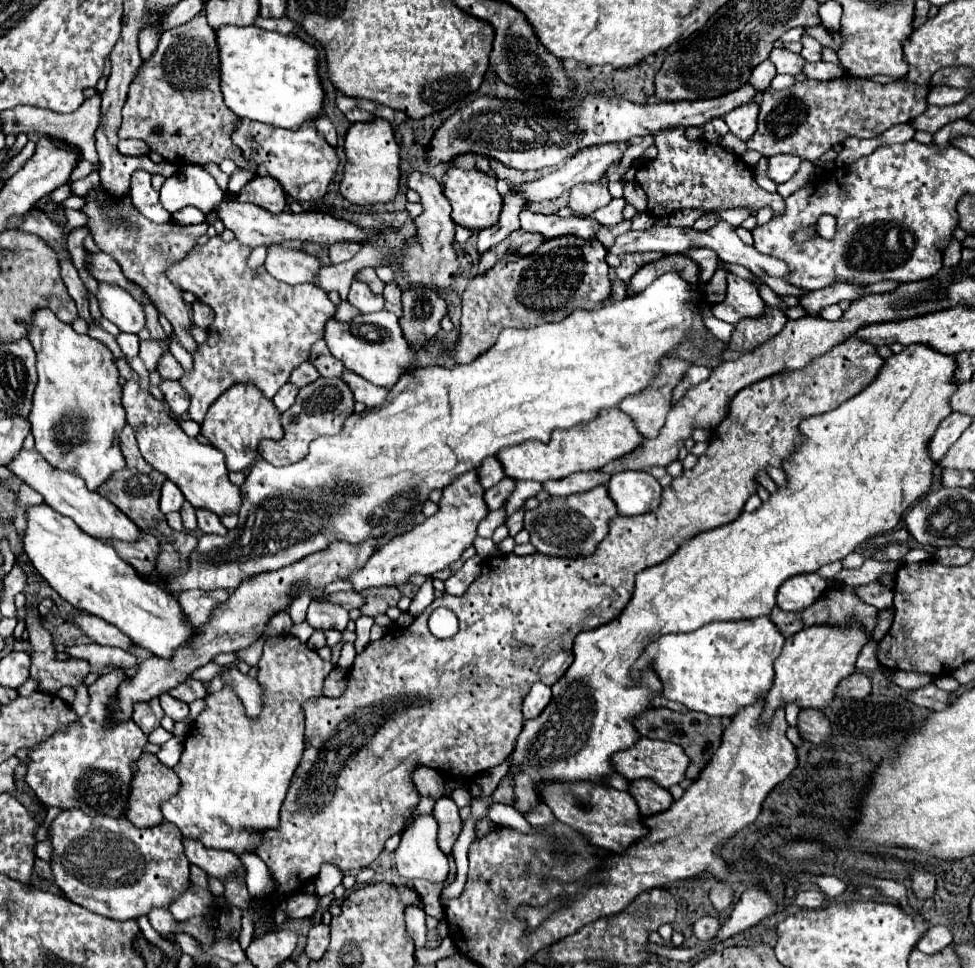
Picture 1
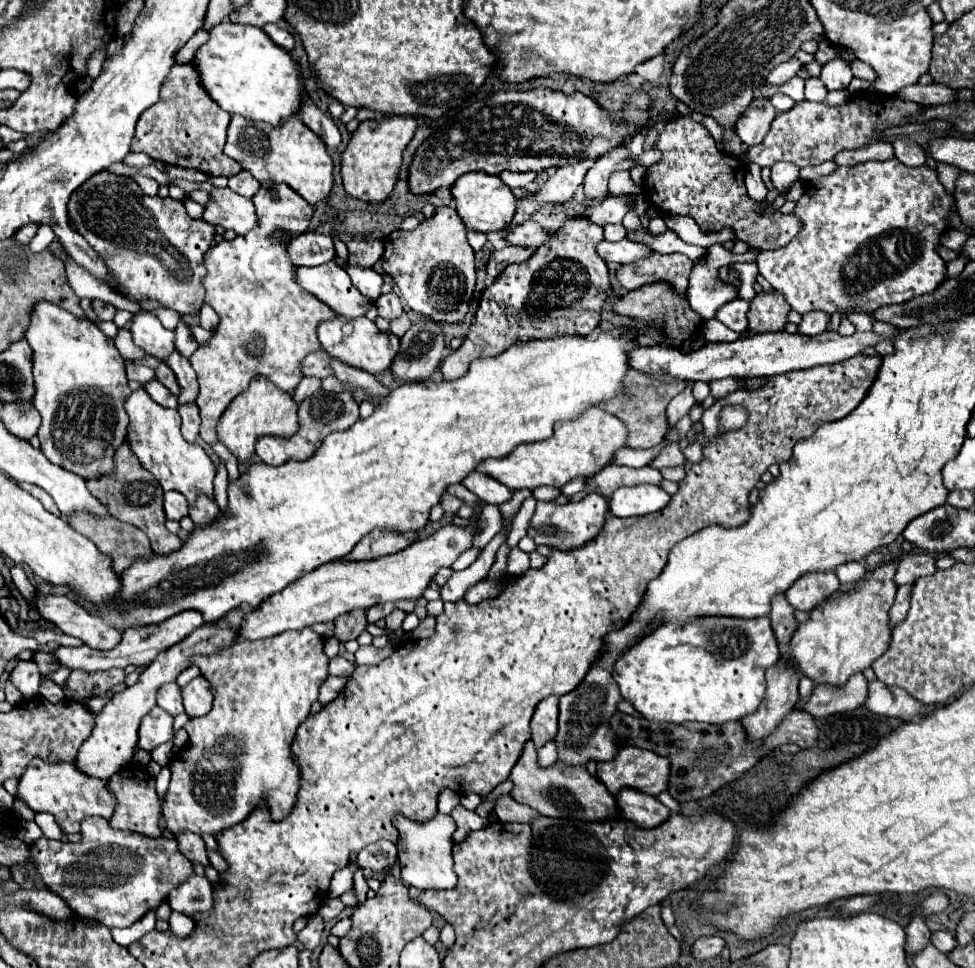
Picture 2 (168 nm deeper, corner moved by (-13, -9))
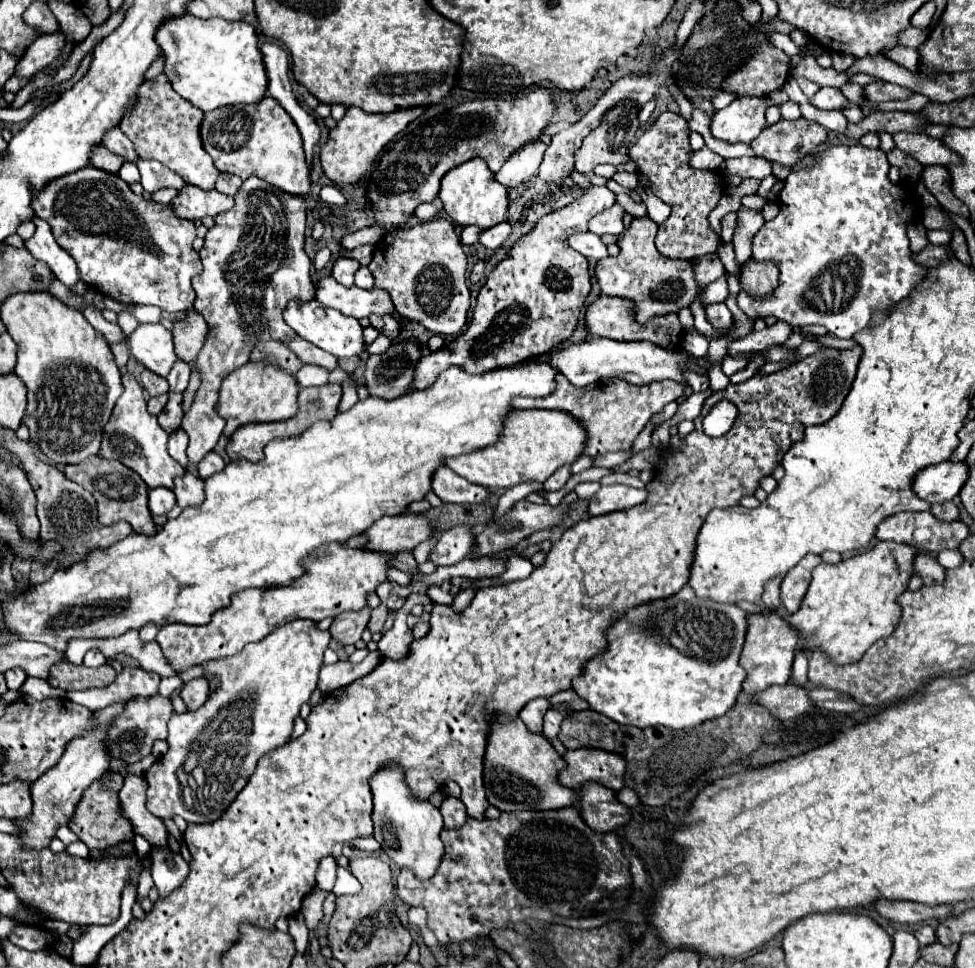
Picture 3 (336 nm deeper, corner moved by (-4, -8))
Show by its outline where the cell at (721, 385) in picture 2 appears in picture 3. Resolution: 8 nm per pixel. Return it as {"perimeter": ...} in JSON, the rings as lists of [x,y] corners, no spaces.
{"perimeter":[[[687,372],[687,374],[685,374],[685,380],[687,380],[687,384],[689,384],[695,392],[705,392],[705,390],[709,390],[709,378],[707,378],[707,374]]]}

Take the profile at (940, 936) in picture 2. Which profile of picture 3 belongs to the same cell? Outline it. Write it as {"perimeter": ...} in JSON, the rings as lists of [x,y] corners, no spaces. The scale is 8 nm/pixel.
{"perimeter":[[[921,926],[919,930],[915,930],[915,938],[919,940],[919,944],[921,944],[921,946],[929,946],[929,944],[937,942],[935,928],[931,928],[931,926]]]}

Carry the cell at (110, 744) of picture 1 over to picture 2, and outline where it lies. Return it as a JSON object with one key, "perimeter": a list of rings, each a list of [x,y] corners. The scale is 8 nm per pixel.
{"perimeter":[[[34,759],[24,775],[18,781],[16,797],[30,807],[34,813],[50,813],[56,823],[68,833],[78,833],[80,823],[86,817],[104,817],[108,819],[114,811],[114,797],[106,789],[106,781],[88,777],[76,769],[74,763],[48,763],[42,759]]]}

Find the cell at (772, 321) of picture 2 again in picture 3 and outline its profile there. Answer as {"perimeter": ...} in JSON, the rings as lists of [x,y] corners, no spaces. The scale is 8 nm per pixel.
{"perimeter":[[[747,260],[741,270],[741,288],[751,298],[765,298],[775,292],[777,288],[779,270],[775,264],[757,264]]]}

